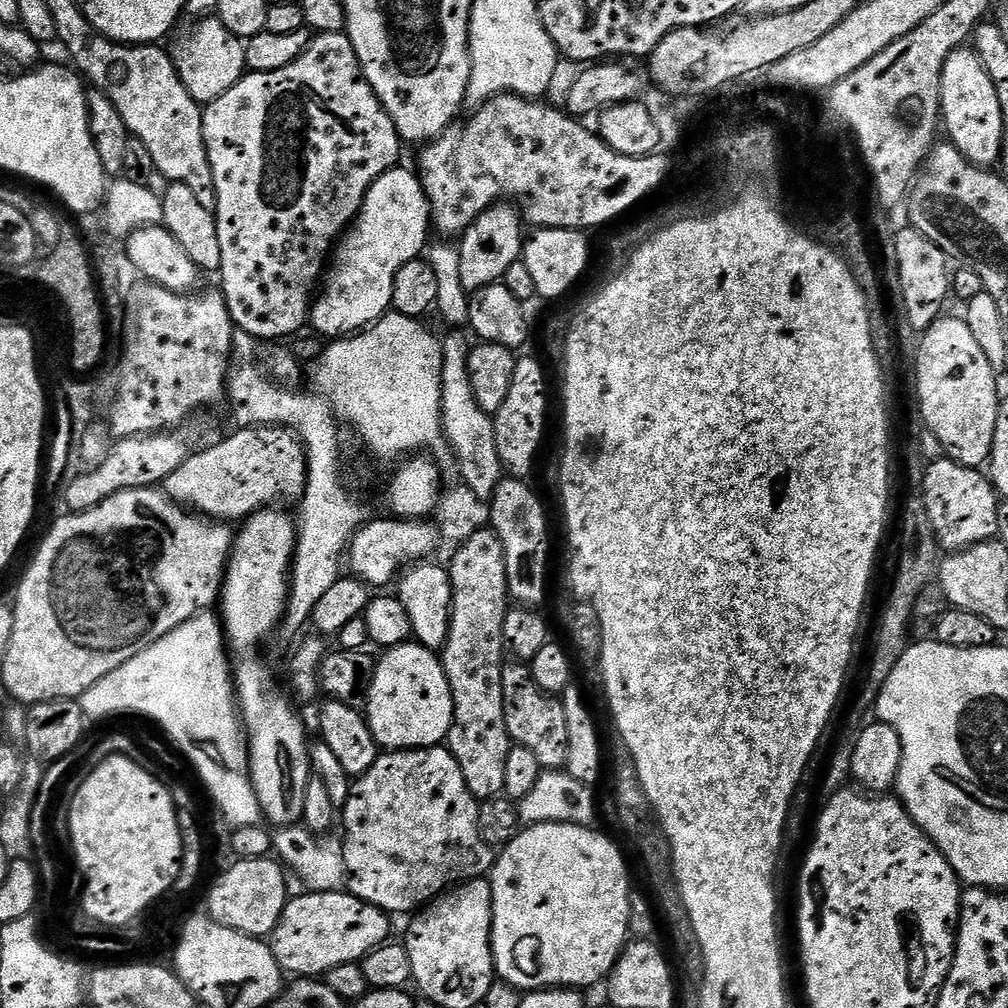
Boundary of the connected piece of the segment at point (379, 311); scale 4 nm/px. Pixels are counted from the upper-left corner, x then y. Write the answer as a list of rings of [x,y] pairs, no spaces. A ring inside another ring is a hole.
[[[404,167],[392,168],[376,179],[362,202],[360,213],[335,245],[330,267],[323,277],[322,287],[315,297],[310,313],[310,328],[313,328],[318,335],[328,336],[327,338],[344,338],[375,324],[391,309],[394,278],[398,270],[402,270],[406,262],[417,259],[425,251],[429,243],[428,232],[430,233],[428,199],[423,186],[420,185],[419,175],[413,169],[411,172]]]

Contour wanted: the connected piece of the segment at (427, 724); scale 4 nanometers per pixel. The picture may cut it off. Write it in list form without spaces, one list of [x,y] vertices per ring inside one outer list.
[[[415,642],[399,644],[381,656],[384,657],[376,660],[366,697],[366,719],[377,745],[384,750],[443,745],[452,725],[448,716],[448,700],[452,695],[441,657]]]

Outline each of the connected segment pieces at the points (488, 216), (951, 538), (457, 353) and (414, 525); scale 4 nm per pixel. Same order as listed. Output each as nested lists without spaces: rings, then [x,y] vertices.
[[[501,202],[487,208],[459,237],[462,286],[470,294],[503,281],[507,270],[521,259],[526,239],[522,217],[511,203]]]
[[[936,458],[931,461],[928,469],[923,469],[924,476],[924,500],[926,514],[929,516],[930,526],[936,536],[936,542],[945,553],[955,554],[965,552],[967,548],[973,548],[987,540],[999,537],[998,514],[1000,513],[1001,501],[998,493],[992,487],[992,481],[979,468],[962,466],[958,462],[947,458]]]
[[[454,330],[440,340],[442,354],[441,398],[442,418],[440,431],[446,444],[449,444],[460,476],[461,483],[474,492],[478,498],[489,501],[494,490],[504,476],[504,467],[498,458],[497,438],[494,436],[494,418],[478,406],[470,385],[469,354],[471,343],[469,337],[461,331]]]
[[[387,518],[388,520],[369,519],[360,525],[352,536],[346,553],[347,567],[352,567],[351,575],[376,590],[384,590],[388,583],[395,581],[402,570],[427,561],[436,547],[441,547],[442,532],[427,519],[406,520]]]

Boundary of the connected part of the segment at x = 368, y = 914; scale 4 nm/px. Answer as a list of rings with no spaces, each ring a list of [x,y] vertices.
[[[347,890],[293,895],[270,937],[274,958],[285,973],[296,978],[320,978],[334,966],[363,961],[378,946],[389,943],[392,924],[389,913],[359,900]]]

